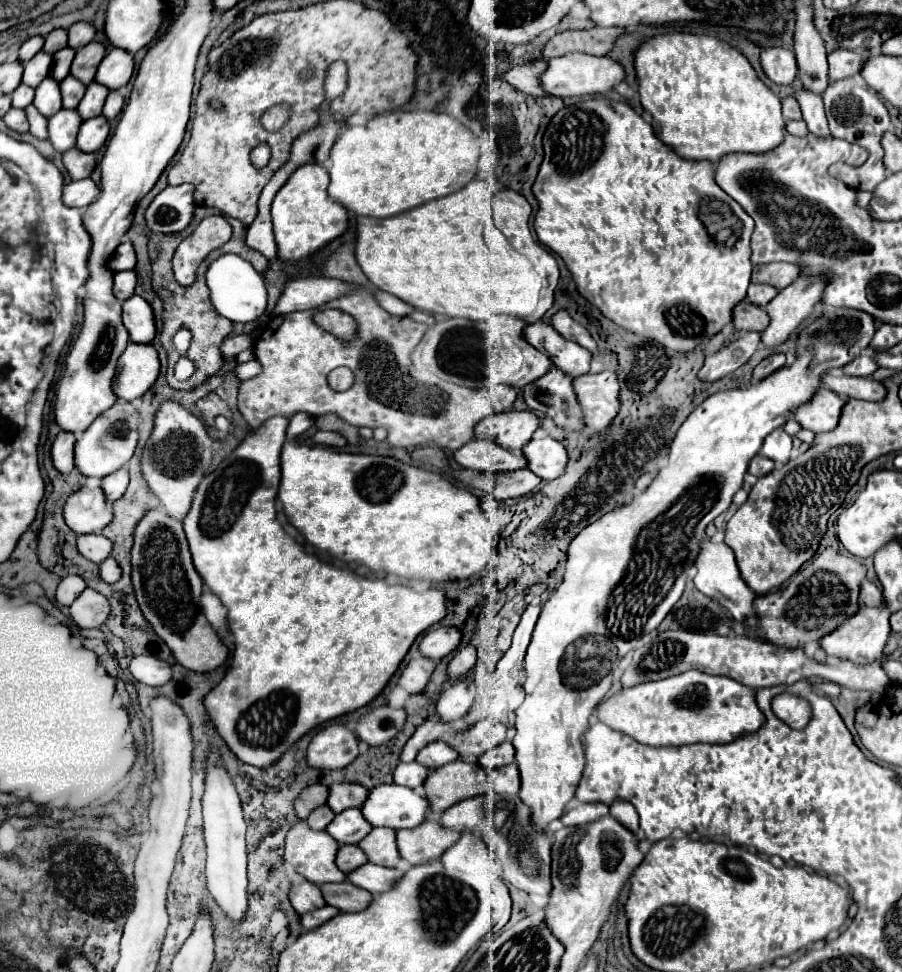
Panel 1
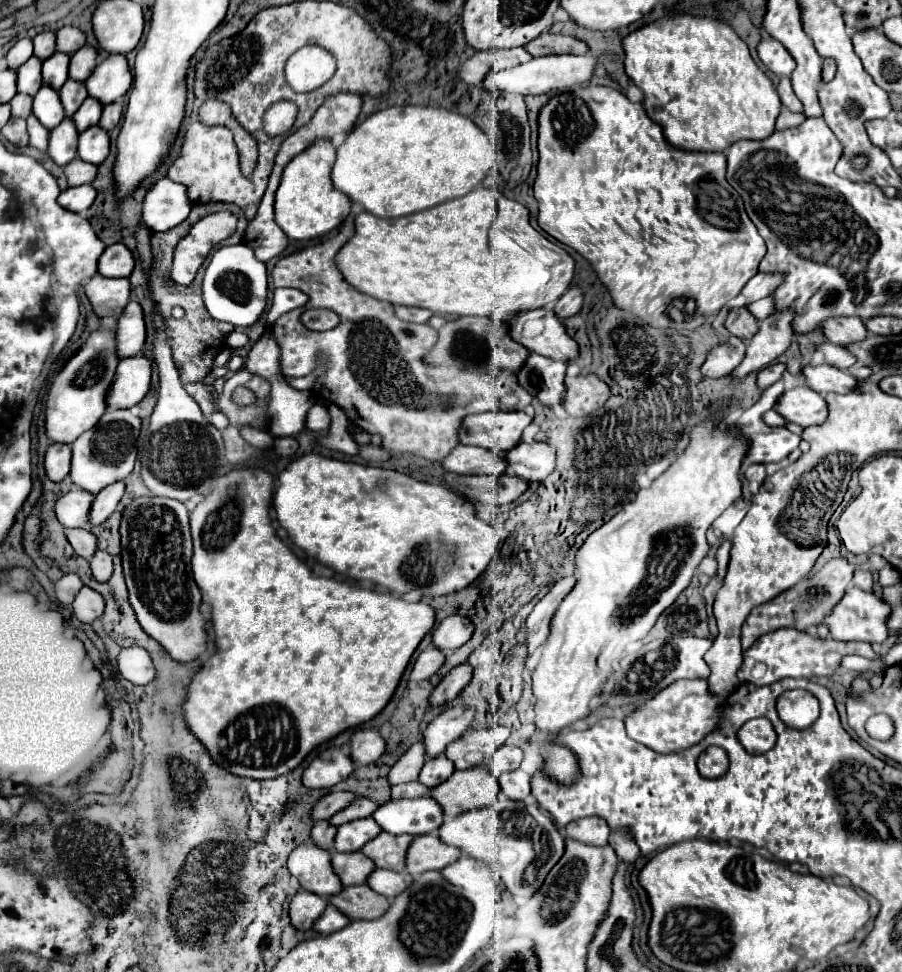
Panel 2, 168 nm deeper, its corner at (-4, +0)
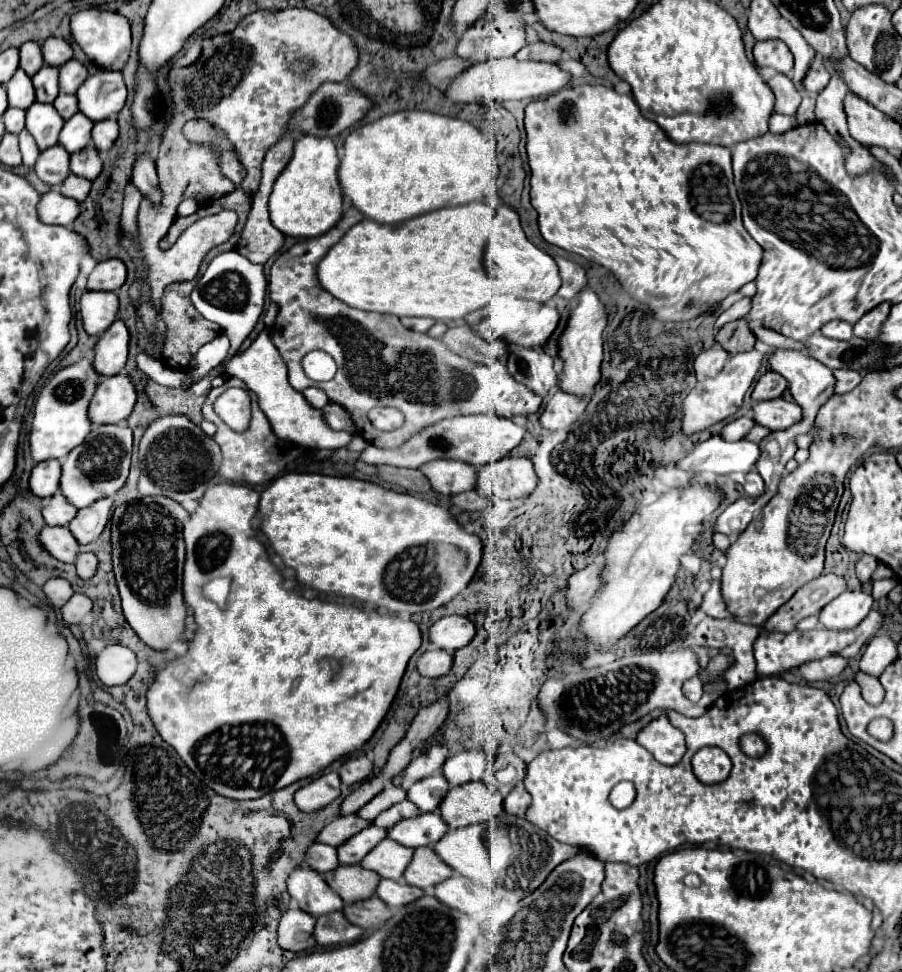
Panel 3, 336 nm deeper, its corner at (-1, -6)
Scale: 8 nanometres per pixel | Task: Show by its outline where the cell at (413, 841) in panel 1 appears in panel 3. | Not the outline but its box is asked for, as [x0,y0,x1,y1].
[403,846,453,890]

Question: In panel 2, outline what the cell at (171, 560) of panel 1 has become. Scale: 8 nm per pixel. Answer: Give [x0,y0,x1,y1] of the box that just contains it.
[120,498,206,662]

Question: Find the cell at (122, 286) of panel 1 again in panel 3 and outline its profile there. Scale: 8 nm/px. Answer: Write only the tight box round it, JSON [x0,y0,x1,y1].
[81,290,119,336]

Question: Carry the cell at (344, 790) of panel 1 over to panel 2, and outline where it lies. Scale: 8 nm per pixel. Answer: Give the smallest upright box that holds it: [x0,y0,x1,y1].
[330,798,378,826]

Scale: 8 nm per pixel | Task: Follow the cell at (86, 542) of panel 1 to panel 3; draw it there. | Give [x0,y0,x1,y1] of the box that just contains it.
[39,526,79,564]

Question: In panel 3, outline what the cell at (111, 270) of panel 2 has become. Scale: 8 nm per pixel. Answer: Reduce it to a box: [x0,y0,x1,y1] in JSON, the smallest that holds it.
[87,258,127,290]

